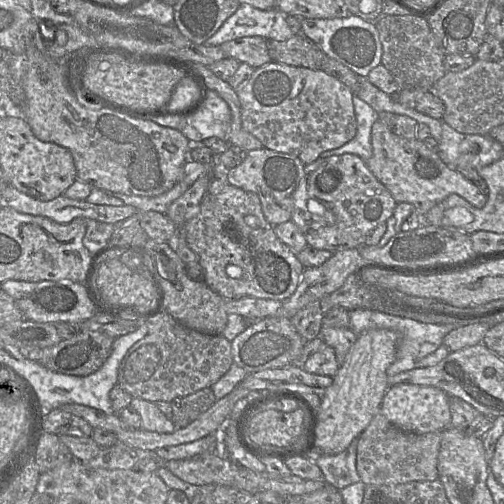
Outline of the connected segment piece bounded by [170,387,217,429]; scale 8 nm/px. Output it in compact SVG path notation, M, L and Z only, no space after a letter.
M211 387L203 388L185 397L175 398L170 402L173 412L171 421L176 429L187 427L216 401Z

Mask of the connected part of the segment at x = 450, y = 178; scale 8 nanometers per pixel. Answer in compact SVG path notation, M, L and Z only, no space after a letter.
M377 120L372 125L371 144L373 153L366 161L367 167L389 190L397 203L414 205L422 219L430 209L451 194L461 196L476 208L485 206L487 196L459 171L445 164L438 152L428 148L423 141L397 136Z

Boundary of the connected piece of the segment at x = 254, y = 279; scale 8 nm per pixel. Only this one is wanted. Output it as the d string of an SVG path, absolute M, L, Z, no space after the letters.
M192 143L188 160L204 164L211 172L211 180L198 212L184 224L187 245L198 257L206 285L224 300L258 298L284 301L290 298L299 284L304 267L294 252L276 236L274 227L262 212L258 196L230 185L225 175L229 170L222 169L218 156L214 156L202 143Z

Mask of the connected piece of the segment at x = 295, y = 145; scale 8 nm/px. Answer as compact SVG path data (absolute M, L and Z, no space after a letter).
M271 61L255 68L251 78L235 89L241 104L242 127L270 150L297 157L304 165L316 161L322 152L351 141L357 132L352 90L320 69L290 66Z

